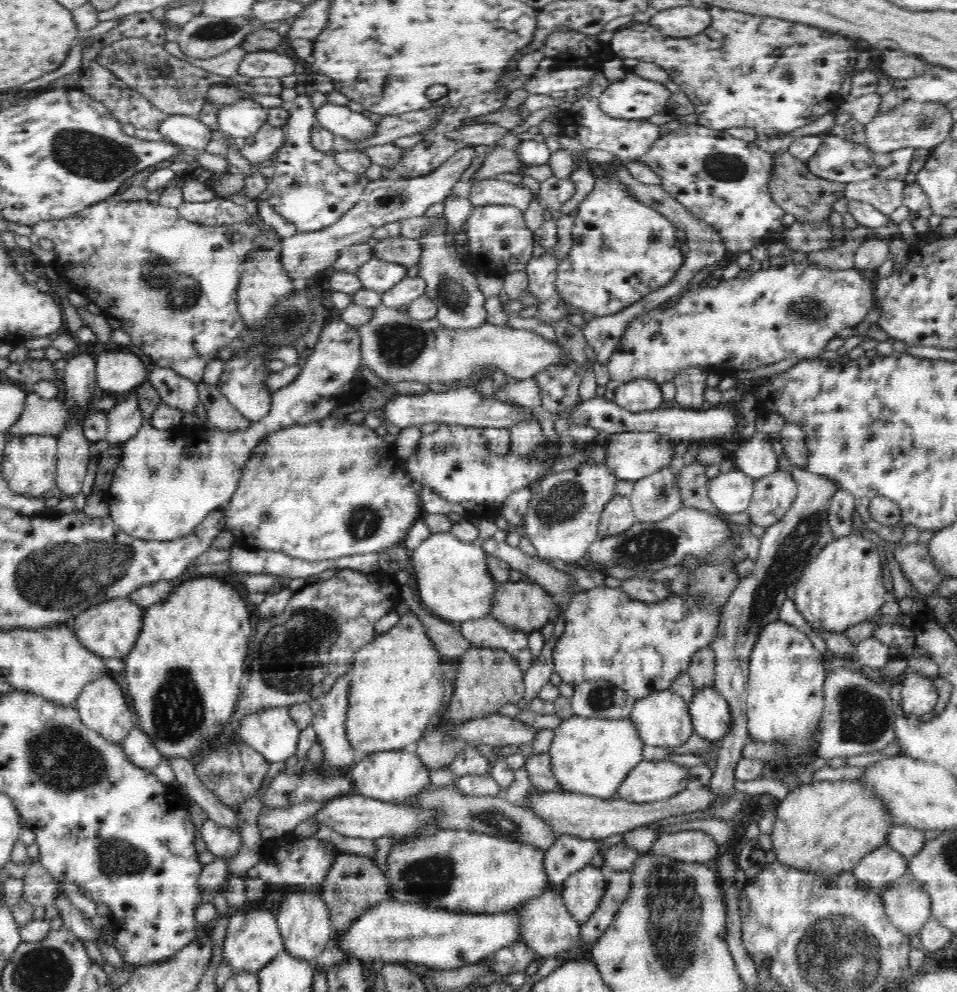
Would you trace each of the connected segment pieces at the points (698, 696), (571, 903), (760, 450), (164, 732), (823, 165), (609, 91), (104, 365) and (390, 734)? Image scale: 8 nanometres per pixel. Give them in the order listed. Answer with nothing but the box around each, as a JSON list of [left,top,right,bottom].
[[688,688,731,741],[561,871,605,923],[735,431,779,479],[124,576,252,759],[808,135,914,183],[599,70,671,120],[95,349,148,394],[346,612,449,757]]

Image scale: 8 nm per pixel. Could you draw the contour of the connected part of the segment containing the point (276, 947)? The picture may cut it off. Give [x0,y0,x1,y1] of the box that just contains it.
[223,905,285,972]

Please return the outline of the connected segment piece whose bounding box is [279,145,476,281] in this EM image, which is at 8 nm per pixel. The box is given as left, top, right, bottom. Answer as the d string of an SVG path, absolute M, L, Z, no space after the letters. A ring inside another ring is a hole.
M469 145L456 150L452 158L444 160L444 164L440 164L440 168L436 168L428 176L402 179L384 175L381 179L369 181L360 200L348 212L342 214L334 224L330 224L330 227L315 232L298 232L290 238L281 240L279 249L284 271L288 273L292 281L314 279L338 261L340 251L350 246L365 244L384 224L424 215L429 206L441 200L444 201L448 195L452 194L454 184L458 182L462 172L472 164L472 159L475 157L474 146Z

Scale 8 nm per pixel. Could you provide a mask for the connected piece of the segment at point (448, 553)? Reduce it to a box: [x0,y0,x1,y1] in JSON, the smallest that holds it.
[410,531,498,625]

